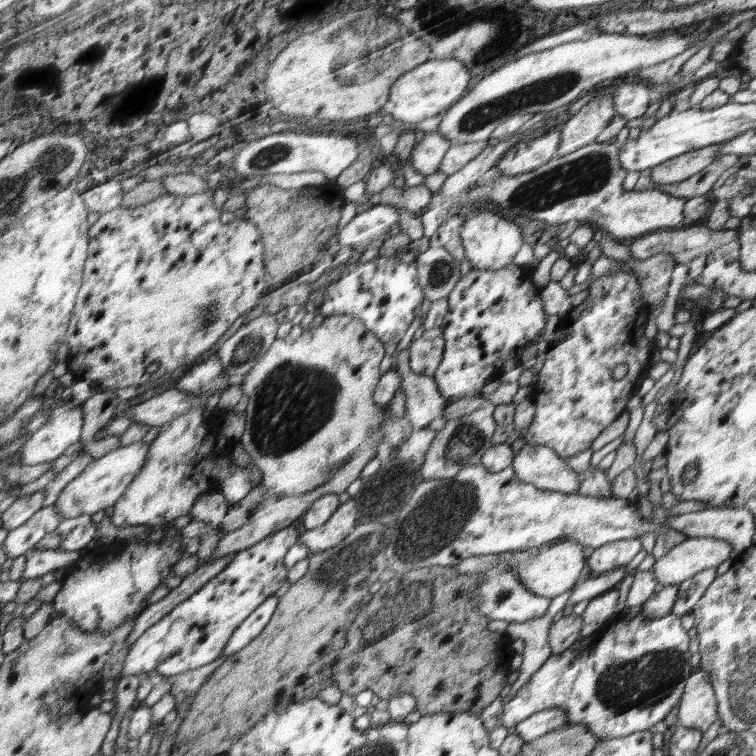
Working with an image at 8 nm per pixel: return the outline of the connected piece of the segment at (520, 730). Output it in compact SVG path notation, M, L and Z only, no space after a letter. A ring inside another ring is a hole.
M544 709L519 722L512 731L518 733L522 740L530 742L552 730L558 730L562 726L569 726L565 709Z

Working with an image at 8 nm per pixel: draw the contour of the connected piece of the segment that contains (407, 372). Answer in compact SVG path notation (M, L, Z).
M408 347L395 357L395 365L406 396L405 418L410 422L413 432L420 431L429 426L434 418L442 416L443 410L456 399L443 397L433 377L411 371Z

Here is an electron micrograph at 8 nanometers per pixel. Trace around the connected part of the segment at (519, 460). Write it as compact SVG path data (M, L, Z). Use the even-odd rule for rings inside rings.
M526 443L514 454L512 466L520 482L532 483L540 490L555 490L564 494L578 492L579 474L548 446Z

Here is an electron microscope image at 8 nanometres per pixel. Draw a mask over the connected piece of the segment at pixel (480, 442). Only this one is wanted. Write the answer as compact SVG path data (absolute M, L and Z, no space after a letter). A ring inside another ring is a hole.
M484 403L470 414L460 418L445 419L444 428L436 431L423 462L418 465L422 480L452 478L464 467L480 462L482 455L493 445L491 438L496 428L496 422L493 419L495 408L495 404Z

